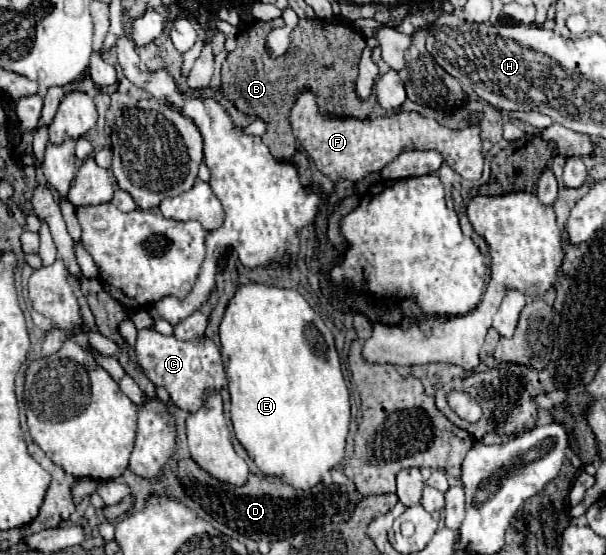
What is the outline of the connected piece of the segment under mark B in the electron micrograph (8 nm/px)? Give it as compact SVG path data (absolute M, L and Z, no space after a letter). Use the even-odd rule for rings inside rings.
M273 19L267 23L255 21L237 35L237 47L227 55L221 69L221 89L241 111L257 115L267 123L267 133L263 135L265 145L269 145L275 159L287 161L287 149L293 149L289 109L295 103L295 95L305 85L309 85L313 93L321 91L321 107L329 117L365 119L375 105L375 95L365 101L357 99L357 65L367 43L351 27L335 21L299 19L299 25L291 33L289 51L279 59L269 59L265 51L265 37L275 27L283 27L283 19Z

